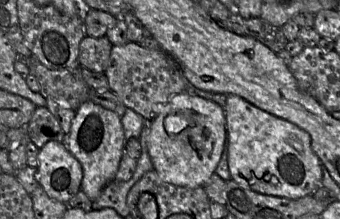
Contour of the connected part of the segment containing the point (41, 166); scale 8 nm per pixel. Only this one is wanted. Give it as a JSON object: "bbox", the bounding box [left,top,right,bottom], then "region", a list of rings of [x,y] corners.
{"bbox":[35,140,83,203],"region":[[[50,140],[39,149],[35,178],[49,197],[67,203],[81,190],[83,170],[64,142]]]}

